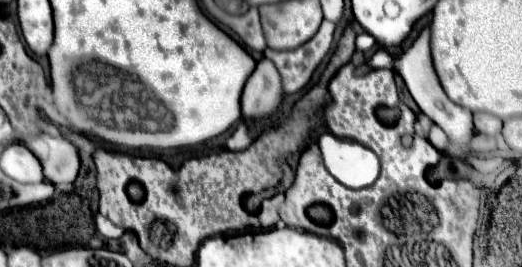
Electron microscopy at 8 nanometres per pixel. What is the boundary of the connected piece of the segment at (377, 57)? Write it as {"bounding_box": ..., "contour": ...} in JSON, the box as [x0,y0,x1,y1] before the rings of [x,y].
{"bounding_box":[367,49,391,69],"contour":[[[379,49],[369,61],[367,61],[367,65],[371,67],[371,69],[379,69],[379,67],[391,67],[391,53],[389,51],[385,51],[385,49]]]}

